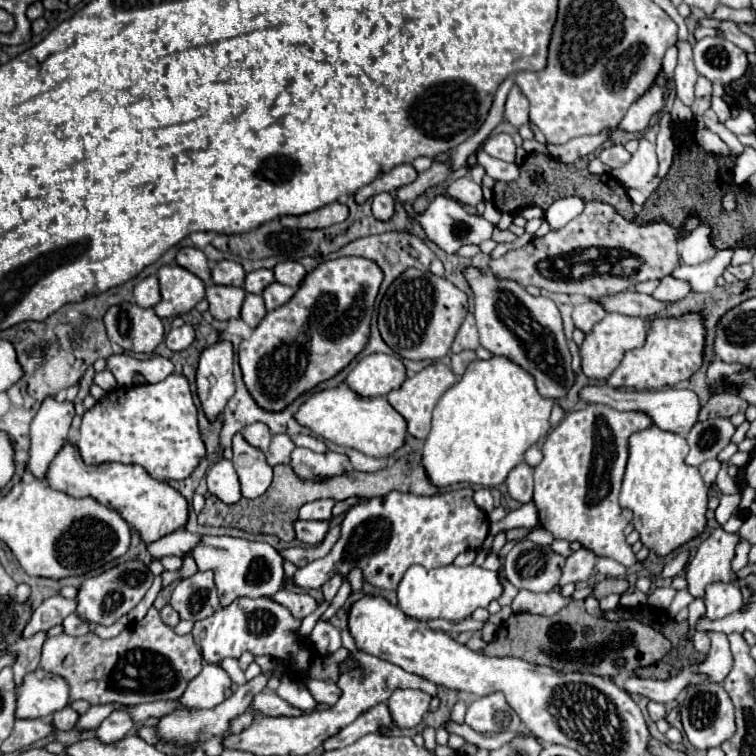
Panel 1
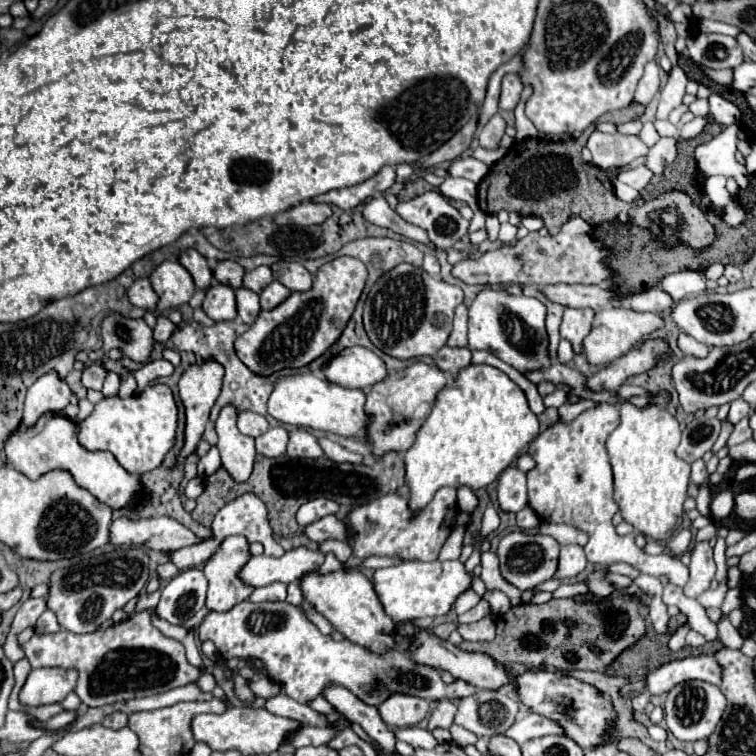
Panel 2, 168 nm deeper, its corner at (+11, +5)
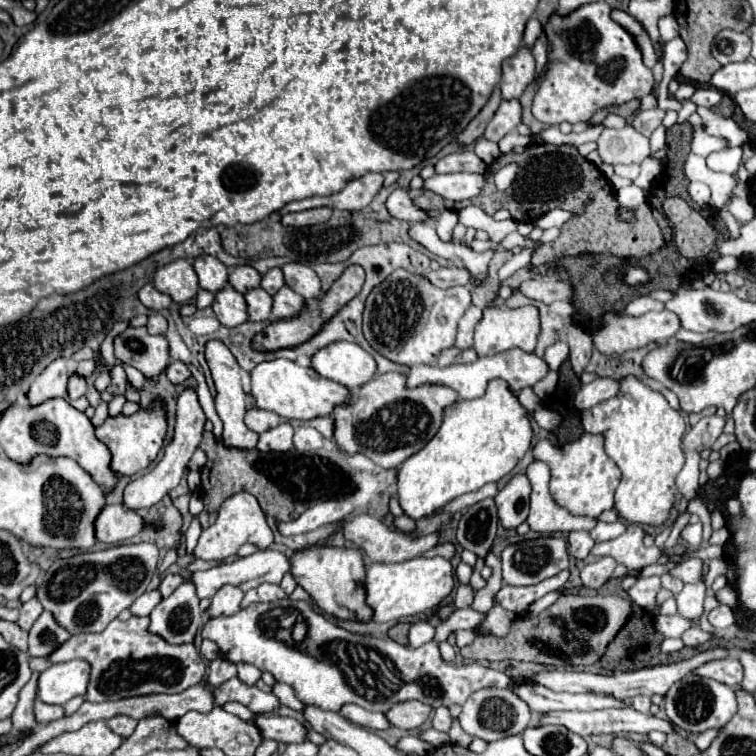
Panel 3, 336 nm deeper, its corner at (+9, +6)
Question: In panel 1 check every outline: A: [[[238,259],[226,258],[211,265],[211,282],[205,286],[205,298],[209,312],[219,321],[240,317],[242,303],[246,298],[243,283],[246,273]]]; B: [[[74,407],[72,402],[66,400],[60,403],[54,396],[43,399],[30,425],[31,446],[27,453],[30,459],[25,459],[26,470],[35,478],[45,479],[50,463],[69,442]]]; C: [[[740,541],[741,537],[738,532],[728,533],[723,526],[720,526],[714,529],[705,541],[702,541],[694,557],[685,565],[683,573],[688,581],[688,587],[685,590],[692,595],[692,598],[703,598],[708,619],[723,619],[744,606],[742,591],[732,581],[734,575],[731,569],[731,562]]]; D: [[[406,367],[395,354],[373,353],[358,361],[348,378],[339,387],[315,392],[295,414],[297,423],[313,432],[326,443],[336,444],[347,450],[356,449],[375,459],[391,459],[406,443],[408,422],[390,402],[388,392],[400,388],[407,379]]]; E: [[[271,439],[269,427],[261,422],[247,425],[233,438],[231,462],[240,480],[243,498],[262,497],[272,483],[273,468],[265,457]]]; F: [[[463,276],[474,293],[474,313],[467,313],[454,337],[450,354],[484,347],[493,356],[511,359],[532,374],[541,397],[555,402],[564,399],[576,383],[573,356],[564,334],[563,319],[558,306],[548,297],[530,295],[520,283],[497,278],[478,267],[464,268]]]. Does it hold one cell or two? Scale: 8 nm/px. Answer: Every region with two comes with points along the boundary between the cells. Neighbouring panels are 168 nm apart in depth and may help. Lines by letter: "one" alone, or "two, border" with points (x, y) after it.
A: two, border (212, 283), (227, 285), (242, 287)
B: one
C: two, border (731, 581), (711, 582), (704, 589), (703, 597)
D: two, border (345, 381), (355, 392), (362, 396), (386, 396)
E: two, border (241, 433), (247, 442), (264, 452)
F: two, border (473, 313), (477, 329), (479, 345)

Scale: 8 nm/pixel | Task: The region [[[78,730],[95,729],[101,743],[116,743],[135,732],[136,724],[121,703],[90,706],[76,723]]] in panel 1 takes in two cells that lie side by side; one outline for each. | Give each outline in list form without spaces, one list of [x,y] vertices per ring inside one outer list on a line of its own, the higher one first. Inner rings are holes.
[[[113,702],[101,706],[90,706],[86,713],[80,715],[76,723],[78,730],[96,729],[112,711],[123,709],[121,703]]]
[[[126,710],[112,711],[95,729],[101,743],[116,743],[135,732],[136,724]]]

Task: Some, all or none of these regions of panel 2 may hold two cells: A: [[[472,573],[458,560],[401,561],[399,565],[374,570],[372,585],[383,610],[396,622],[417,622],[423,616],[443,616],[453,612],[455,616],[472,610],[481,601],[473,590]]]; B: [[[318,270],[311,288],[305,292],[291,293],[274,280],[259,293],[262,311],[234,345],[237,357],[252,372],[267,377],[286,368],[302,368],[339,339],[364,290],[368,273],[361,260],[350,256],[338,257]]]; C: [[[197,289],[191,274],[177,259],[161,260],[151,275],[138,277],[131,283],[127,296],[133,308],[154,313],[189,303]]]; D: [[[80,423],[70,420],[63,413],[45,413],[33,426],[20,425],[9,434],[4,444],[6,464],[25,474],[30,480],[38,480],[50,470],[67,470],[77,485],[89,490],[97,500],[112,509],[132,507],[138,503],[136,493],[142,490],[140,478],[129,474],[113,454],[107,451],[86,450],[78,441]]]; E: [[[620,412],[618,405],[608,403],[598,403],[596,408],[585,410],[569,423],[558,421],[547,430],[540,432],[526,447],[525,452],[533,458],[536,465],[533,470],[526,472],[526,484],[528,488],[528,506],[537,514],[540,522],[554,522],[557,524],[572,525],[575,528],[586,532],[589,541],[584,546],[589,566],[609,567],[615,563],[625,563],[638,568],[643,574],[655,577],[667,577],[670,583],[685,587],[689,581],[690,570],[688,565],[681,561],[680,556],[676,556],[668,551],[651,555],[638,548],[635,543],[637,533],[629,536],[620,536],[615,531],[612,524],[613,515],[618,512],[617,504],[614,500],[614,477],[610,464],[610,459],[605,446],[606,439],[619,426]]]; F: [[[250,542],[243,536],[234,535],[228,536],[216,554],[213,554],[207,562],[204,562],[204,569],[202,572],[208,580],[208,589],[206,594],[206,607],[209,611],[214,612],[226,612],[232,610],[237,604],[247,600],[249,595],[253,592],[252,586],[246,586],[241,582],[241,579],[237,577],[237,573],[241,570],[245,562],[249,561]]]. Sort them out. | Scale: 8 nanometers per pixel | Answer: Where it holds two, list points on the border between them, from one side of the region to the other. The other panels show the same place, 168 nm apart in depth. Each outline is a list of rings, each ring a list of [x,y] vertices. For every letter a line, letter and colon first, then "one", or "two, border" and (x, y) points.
A: two, border (470, 588), (465, 589), (455, 599), (452, 607), (453, 611)
B: two, border (291, 293), (271, 309), (262, 310)
C: two, border (147, 275), (150, 286), (158, 298), (155, 306), (156, 310)
D: one
E: one
F: one

